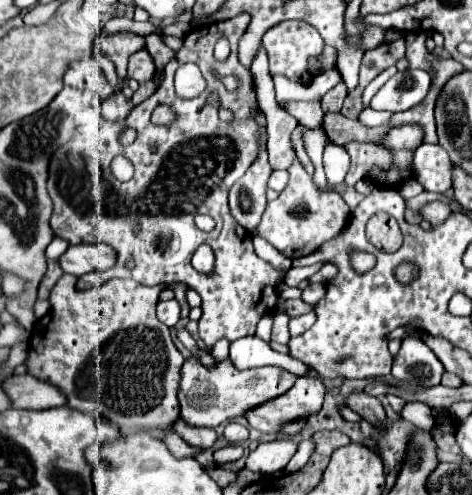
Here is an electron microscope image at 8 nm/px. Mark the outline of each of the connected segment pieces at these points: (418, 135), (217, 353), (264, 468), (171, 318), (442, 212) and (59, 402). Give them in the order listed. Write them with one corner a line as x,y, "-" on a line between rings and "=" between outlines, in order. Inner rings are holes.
404,124
388,132
382,139
382,144
388,148
408,149
414,152
424,142
424,132
418,124
=
219,340
211,350
211,355
216,361
222,361
229,356
230,343
227,340
=
274,440
258,444
258,448
248,454
246,468
258,474
272,474
284,470
296,448
298,444
294,444
292,440
=
176,300
158,302
158,320
172,328
180,320
180,304
=
436,200
436,202
428,202
420,208
420,216
424,220
428,220
432,226
438,226
440,222
444,222
448,216
452,214
452,208
442,202
442,200
=
32,374
12,376
2,384
2,388
10,396
12,408
46,410
46,408
66,406
66,396
60,392
60,388

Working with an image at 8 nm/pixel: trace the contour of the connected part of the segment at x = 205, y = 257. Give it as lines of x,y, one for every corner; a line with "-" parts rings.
204,244
204,246
200,246
196,250
196,254
192,258
192,266
196,270
200,270
200,272
212,272
212,268
214,268
214,254
212,254
208,244

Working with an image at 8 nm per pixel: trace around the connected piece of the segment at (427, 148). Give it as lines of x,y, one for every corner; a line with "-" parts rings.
422,144
414,154
414,176
426,184
426,190
430,192
444,192
446,184
452,184
452,160
448,158
448,152
440,148
440,144

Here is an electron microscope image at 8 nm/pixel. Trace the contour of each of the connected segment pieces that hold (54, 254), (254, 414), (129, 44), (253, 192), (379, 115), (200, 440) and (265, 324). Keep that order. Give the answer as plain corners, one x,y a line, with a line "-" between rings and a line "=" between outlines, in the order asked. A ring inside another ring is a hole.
54,236
54,240
52,240
52,242
48,244
48,248
46,248
46,256
48,256
48,258
60,258
62,252
64,252
68,246
70,246
70,244
68,244
66,240
=
302,376
284,396
276,396
276,400
260,404
260,408
248,410
244,418
260,432
276,432
282,422
306,418
318,412
324,400
324,392
326,390
320,378
=
118,32
118,34
100,34
98,36
100,48
104,52
104,56
116,66
116,74
118,78
126,78
126,66
128,66
128,58
142,50
146,46
144,36
138,36
134,32
=
264,130
260,156
256,158
252,168
248,168
248,172
230,188
230,196
228,196
228,204
234,220
248,232
254,232
262,220
266,208
266,186
270,172
272,168
268,164
266,130
=
364,108
360,114
360,122
364,126
376,126
376,124
386,124
392,118
392,112
374,112
370,108
=
182,420
176,422
174,430
190,444
190,446
198,446
198,448
210,448
216,442
216,432
210,428
192,428
186,426
=
264,316
264,318
258,322
256,336
262,338
264,342
270,342
270,332
272,332
272,316

